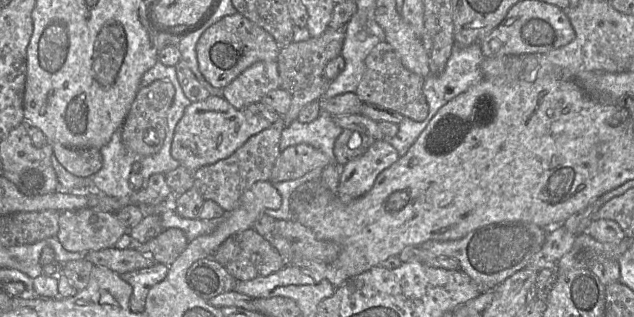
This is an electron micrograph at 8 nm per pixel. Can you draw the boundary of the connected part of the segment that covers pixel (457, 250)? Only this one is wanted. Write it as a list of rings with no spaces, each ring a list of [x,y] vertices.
[[[502,221],[482,226],[457,240],[428,240],[420,248],[438,257],[457,259],[459,270],[467,274],[482,291],[488,291],[526,267],[532,256],[542,248],[547,230],[531,222]]]

